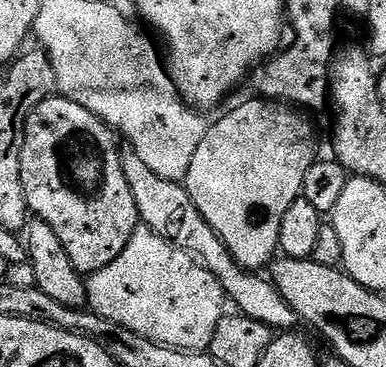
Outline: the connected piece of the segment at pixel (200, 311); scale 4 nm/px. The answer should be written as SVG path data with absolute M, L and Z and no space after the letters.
M144 228L134 232L131 240L127 240L127 248L123 248L107 268L99 268L99 272L88 275L85 291L89 297L88 309L94 314L123 328L131 328L131 332L172 350L208 351L211 336L215 336L219 320L227 313L227 299L219 280L215 280L196 258L183 252L183 248L175 248L175 244L163 240L163 236Z

